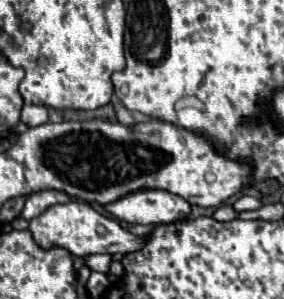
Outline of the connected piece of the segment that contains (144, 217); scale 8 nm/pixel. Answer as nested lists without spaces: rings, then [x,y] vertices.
[[[139,190],[105,208],[131,224],[169,224],[191,216],[191,204],[165,190]]]

